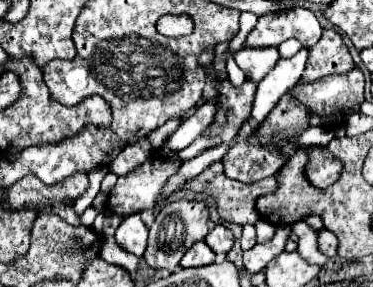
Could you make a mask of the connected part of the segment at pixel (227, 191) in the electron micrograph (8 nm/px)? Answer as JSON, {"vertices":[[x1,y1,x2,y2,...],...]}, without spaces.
{"vertices":[[221,161,209,165,203,173,199,173,197,177,187,179,185,183,179,185,179,189,191,191,193,195,207,195,207,197,215,199,215,205,217,205,219,217,221,217,225,223,237,223,237,225,257,223,257,219,259,219,259,213,255,213,255,201,257,201,257,197,259,197,259,195,267,195,267,193,275,193,277,187,279,187,277,175,271,175,271,177,261,179,261,181,255,181,255,183,233,181,233,179,229,179,229,177,225,175,225,171,223,171,223,163,221,163]]}

